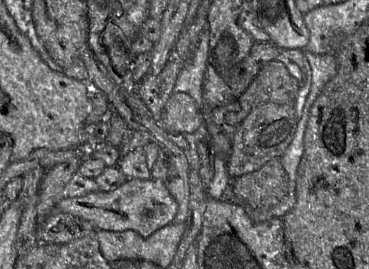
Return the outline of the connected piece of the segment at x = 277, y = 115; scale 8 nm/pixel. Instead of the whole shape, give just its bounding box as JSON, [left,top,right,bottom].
[227,102,298,179]

